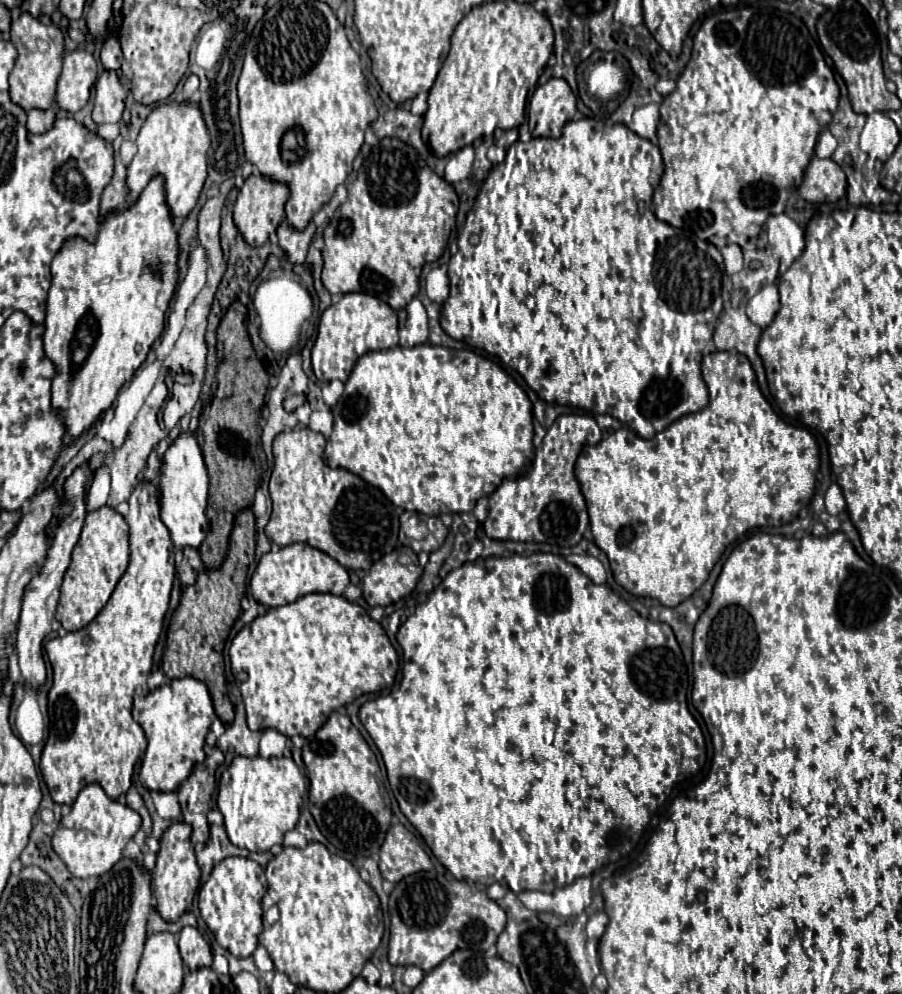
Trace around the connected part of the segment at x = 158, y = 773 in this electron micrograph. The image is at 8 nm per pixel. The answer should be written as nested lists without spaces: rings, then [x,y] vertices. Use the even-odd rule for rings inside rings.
[[[190,676],[168,680],[160,688],[152,690],[142,702],[138,700],[132,708],[132,716],[142,726],[148,740],[140,768],[142,786],[156,792],[176,792],[178,786],[190,776],[194,764],[204,762],[204,738],[210,724],[216,720],[206,684]]]

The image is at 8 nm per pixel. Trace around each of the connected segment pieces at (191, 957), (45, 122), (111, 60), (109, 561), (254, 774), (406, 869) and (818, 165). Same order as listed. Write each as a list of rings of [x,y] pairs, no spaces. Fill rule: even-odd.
[[[186,926],[178,934],[178,946],[180,946],[180,954],[182,954],[182,960],[184,960],[184,966],[188,970],[212,966],[210,946],[204,942],[204,938],[200,936],[200,932],[196,928]]]
[[[56,100],[46,110],[32,108],[32,112],[28,112],[28,130],[34,132],[34,134],[46,132],[46,130],[52,128],[54,120],[56,120]]]
[[[110,34],[108,40],[104,40],[102,50],[100,50],[100,60],[102,60],[106,70],[118,70],[120,68],[122,50],[120,50],[120,42],[114,34]]]
[[[102,506],[102,508],[86,514],[80,540],[72,550],[72,562],[70,562],[70,566],[64,574],[64,582],[60,586],[60,600],[58,600],[58,608],[56,608],[56,620],[62,624],[62,628],[66,632],[80,630],[96,618],[96,614],[108,602],[118,580],[126,572],[128,556],[130,556],[130,552],[128,552],[126,520],[110,506]]]
[[[238,756],[238,758],[234,758],[234,762],[226,770],[226,774],[218,786],[218,808],[222,812],[230,842],[234,846],[246,848],[250,852],[266,852],[274,844],[282,844],[284,834],[288,830],[294,830],[294,826],[298,822],[300,806],[307,791],[306,777],[301,769],[294,764],[294,760],[292,758],[262,758],[262,756],[244,758],[244,756]]]
[[[402,824],[390,826],[386,840],[380,848],[380,872],[382,872],[382,876],[390,882],[400,882],[404,876],[410,876],[410,874],[420,872],[420,870],[430,870],[430,868],[432,868],[430,856],[422,848],[420,840],[408,828],[404,828]]]
[[[814,156],[798,192],[808,202],[836,202],[846,194],[846,186],[846,174],[834,160]]]

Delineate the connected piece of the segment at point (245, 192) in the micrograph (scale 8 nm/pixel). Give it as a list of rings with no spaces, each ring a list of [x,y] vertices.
[[[252,174],[246,178],[244,186],[238,192],[238,200],[234,202],[234,224],[244,236],[244,240],[250,246],[262,246],[268,242],[270,234],[276,232],[278,224],[284,220],[284,204],[290,196],[290,190],[286,184],[276,184],[272,180],[266,180],[260,174]]]

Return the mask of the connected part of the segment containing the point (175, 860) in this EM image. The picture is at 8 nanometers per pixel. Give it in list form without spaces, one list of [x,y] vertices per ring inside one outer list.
[[[174,822],[160,838],[158,860],[152,870],[152,894],[156,898],[156,910],[166,922],[176,922],[186,912],[200,886],[200,868],[196,864],[194,848],[190,844],[190,832],[192,828],[186,822]]]

